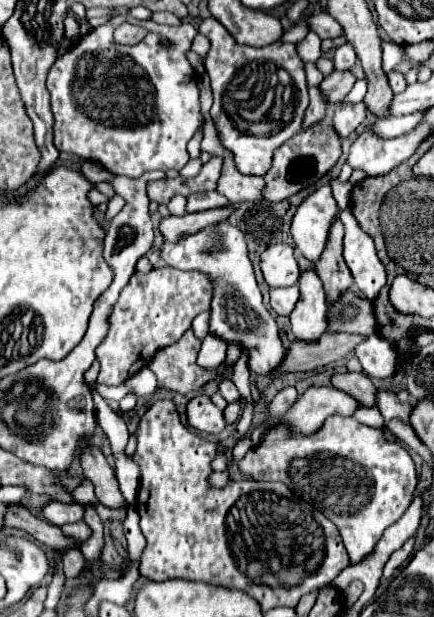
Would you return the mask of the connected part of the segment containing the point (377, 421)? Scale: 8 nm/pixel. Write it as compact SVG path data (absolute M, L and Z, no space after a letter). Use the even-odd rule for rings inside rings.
M360 408L360 410L356 410L354 418L366 426L376 426L376 428L384 426L384 418L378 408Z

